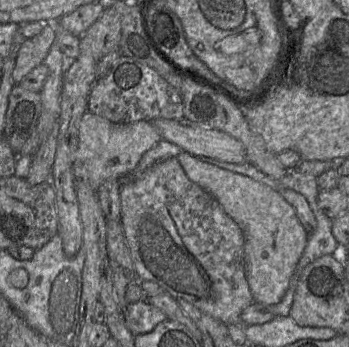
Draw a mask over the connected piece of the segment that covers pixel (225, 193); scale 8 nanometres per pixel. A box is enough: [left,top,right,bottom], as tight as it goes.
[178,152,308,306]

